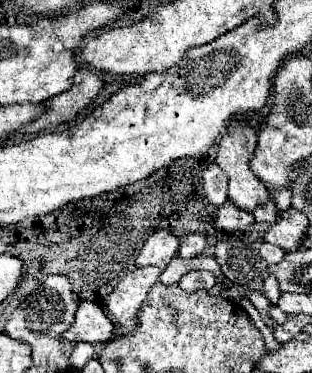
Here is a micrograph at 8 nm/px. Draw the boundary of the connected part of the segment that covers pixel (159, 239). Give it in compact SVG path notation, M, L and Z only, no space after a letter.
M156 231L146 239L140 255L136 257L136 265L138 267L156 265L160 269L166 269L170 259L178 253L178 245L180 245L178 237L172 235L170 231Z

